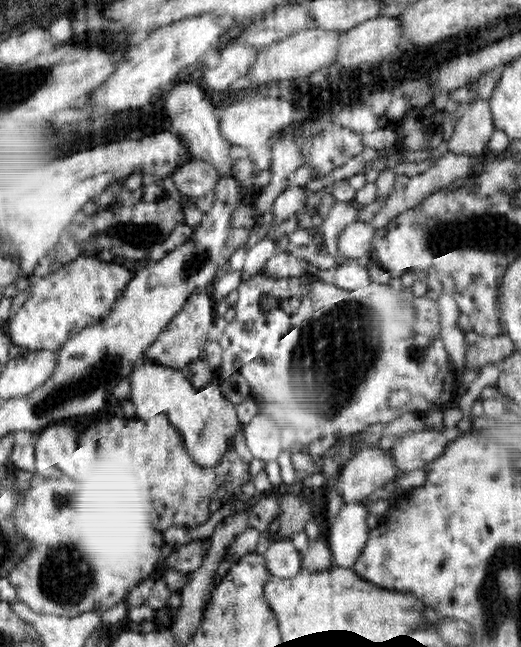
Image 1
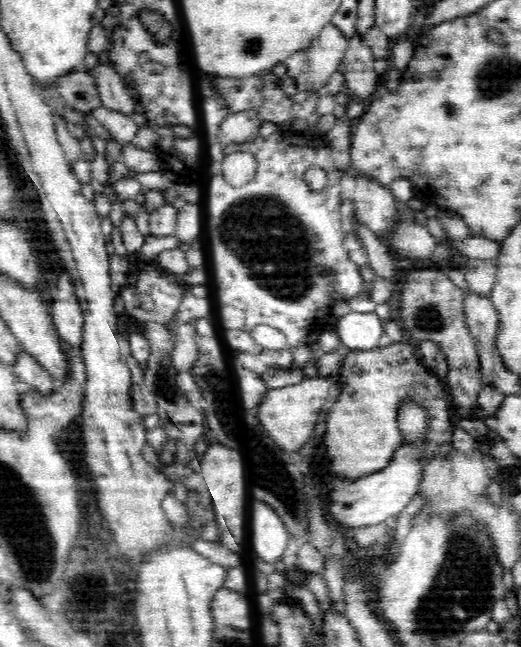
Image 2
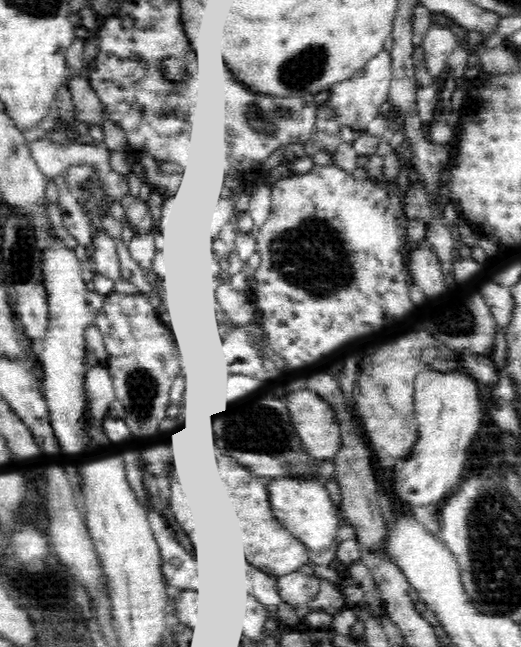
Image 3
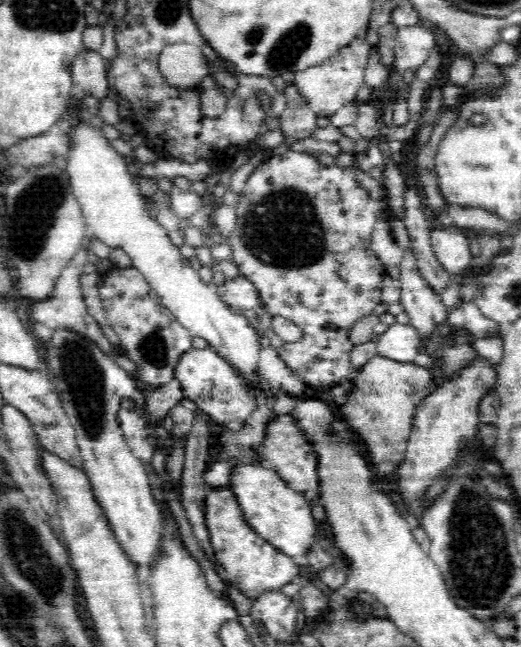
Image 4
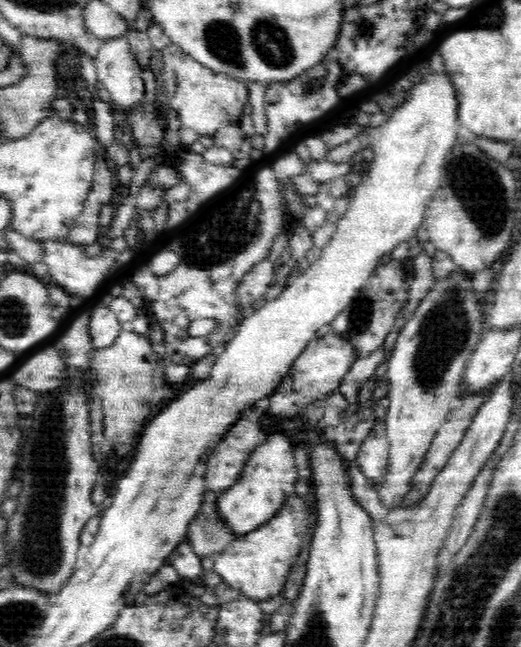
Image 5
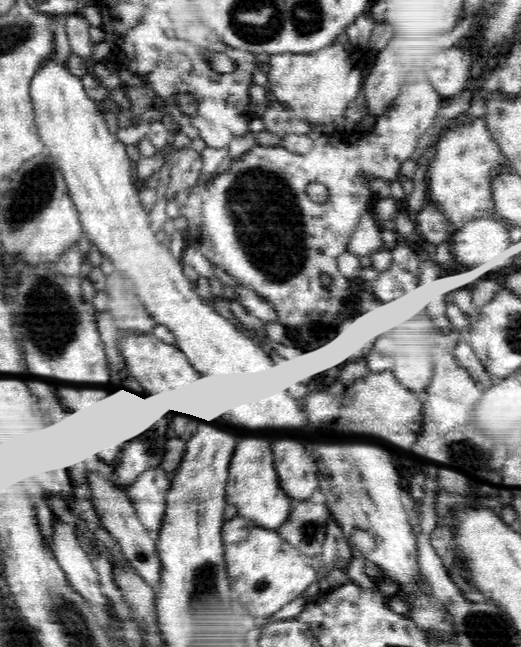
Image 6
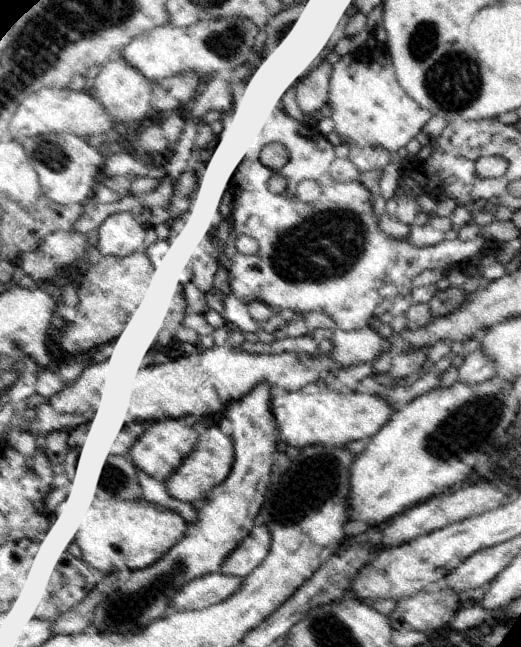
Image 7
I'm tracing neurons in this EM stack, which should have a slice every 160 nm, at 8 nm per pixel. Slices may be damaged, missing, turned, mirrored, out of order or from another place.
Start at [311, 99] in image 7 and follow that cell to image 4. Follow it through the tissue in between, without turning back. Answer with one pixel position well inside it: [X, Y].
[414, 43]

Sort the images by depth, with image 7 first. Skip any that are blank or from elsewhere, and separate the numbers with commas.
7, 6, 5, 4, 3, 2, 1

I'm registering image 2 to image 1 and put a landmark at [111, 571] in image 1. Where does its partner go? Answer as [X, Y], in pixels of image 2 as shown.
[488, 481]

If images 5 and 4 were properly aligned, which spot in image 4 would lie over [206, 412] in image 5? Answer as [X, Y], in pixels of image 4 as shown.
[306, 423]

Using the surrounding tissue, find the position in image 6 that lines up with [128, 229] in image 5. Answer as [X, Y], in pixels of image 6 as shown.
[400, 217]

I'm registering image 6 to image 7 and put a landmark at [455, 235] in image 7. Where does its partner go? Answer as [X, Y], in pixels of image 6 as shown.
[158, 126]

